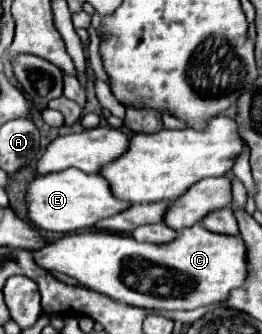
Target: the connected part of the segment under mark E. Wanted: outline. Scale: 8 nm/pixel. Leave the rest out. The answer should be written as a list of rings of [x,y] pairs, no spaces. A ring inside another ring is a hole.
[[[67,168],[63,172],[33,178],[25,192],[25,204],[27,204],[27,218],[35,226],[39,226],[41,230],[61,234],[91,228],[97,220],[123,212],[123,208],[129,206],[127,202],[119,202],[111,196],[109,184],[99,174],[85,174],[77,168]]]

